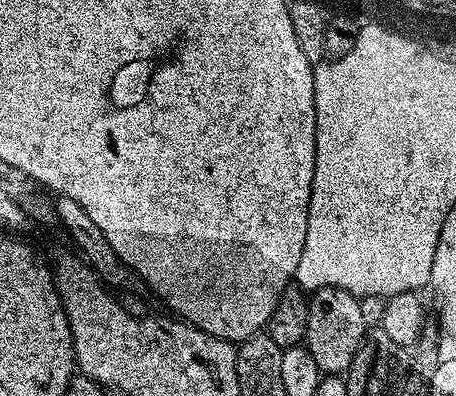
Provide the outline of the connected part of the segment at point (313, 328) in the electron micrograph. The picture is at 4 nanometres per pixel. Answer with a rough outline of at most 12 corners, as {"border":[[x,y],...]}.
{"border":[[309,295],[304,345],[323,375],[345,375],[365,338],[358,295]]}

